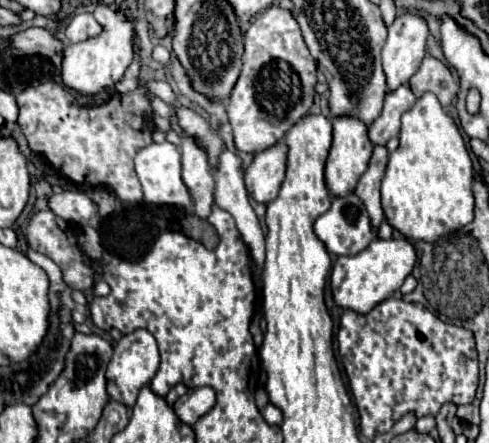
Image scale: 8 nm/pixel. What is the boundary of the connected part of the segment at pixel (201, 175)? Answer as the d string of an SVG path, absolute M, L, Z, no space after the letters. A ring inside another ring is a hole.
M165 132L165 140L181 146L181 178L193 198L195 204L195 214L201 219L207 219L211 214L211 204L213 204L213 172L207 162L205 150L201 150L193 138L179 136L175 132Z

